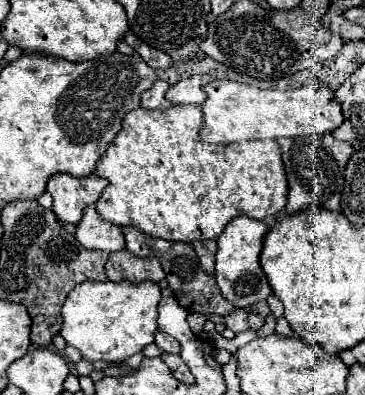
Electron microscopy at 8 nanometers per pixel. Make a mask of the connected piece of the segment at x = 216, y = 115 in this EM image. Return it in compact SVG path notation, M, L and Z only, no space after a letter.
M334 59L322 61L320 79L315 79L309 70L296 71L278 79L274 87L288 89L258 89L236 81L212 81L204 85L206 101L202 105L204 125L200 137L208 143L236 143L250 139L276 139L276 137L306 137L330 133L342 125L342 107L334 97L334 91L344 81L344 69L334 65Z

